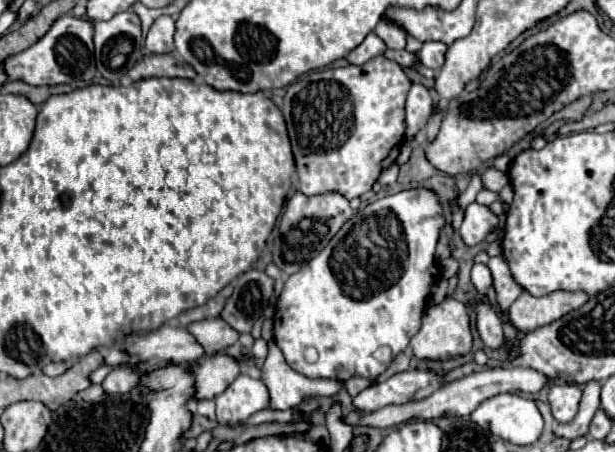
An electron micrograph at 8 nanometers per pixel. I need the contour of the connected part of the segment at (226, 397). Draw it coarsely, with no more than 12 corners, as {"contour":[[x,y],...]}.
{"contour":[[239,374],[215,398],[219,424],[269,406],[263,380]]}

